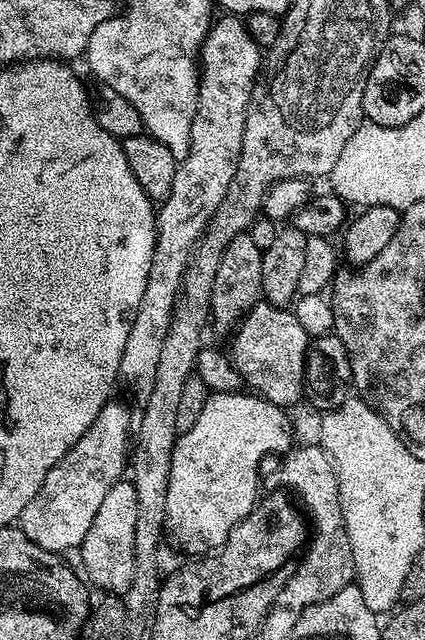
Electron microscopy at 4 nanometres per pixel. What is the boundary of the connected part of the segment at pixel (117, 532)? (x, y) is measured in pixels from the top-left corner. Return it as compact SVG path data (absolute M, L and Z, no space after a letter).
M132 481L116 482L103 496L103 504L99 504L99 512L91 520L91 528L79 547L81 562L85 565L84 573L89 573L88 581L94 587L110 590L112 594L124 595L132 584L135 573L135 520L136 494Z

